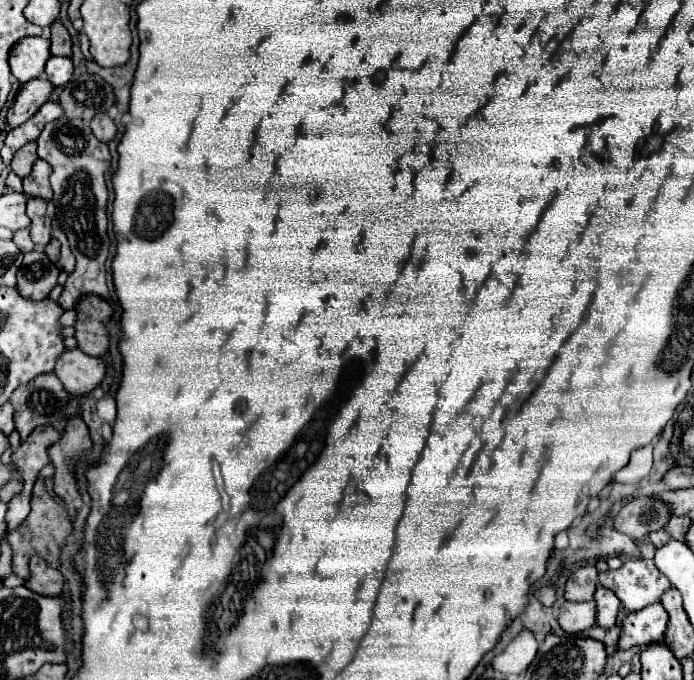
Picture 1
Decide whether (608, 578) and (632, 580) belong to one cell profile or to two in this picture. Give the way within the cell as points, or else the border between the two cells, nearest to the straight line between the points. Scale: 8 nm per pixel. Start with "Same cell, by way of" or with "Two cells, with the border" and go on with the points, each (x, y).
Same cell, by way of (613, 573)

